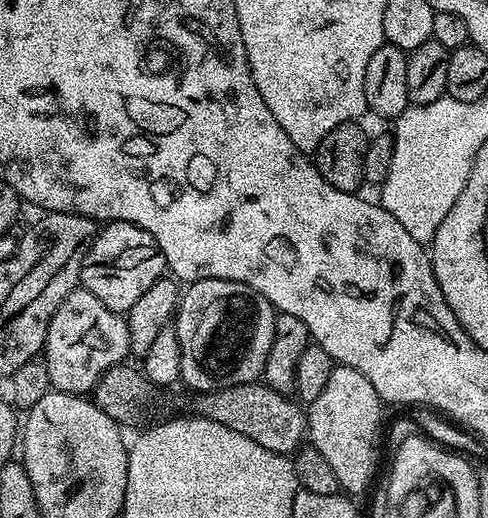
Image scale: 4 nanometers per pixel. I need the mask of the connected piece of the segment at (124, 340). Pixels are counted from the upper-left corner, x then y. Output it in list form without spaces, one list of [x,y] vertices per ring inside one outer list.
[[[77,287],[58,303],[54,319],[46,331],[46,343],[42,356],[50,371],[50,383],[57,393],[91,394],[96,384],[110,371],[110,367],[121,364],[130,353],[130,331],[128,322],[121,314],[110,311],[98,295]]]

